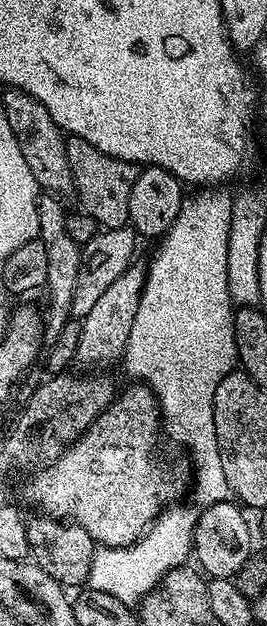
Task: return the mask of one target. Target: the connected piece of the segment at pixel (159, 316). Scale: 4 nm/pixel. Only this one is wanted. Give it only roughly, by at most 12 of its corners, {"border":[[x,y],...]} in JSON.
{"border":[[202,186],[161,237],[124,365],[194,459],[171,506],[89,587],[134,606],[232,493],[214,425],[236,368],[234,196]]}

